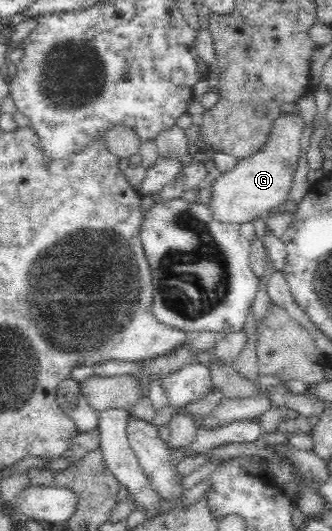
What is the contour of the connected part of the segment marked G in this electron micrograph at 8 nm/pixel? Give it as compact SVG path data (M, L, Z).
M282 113L275 119L271 134L260 151L241 158L232 171L220 173L210 186L211 197L206 205L212 220L240 226L241 223L251 223L286 201L301 156L300 139L304 127L306 123L302 113Z

